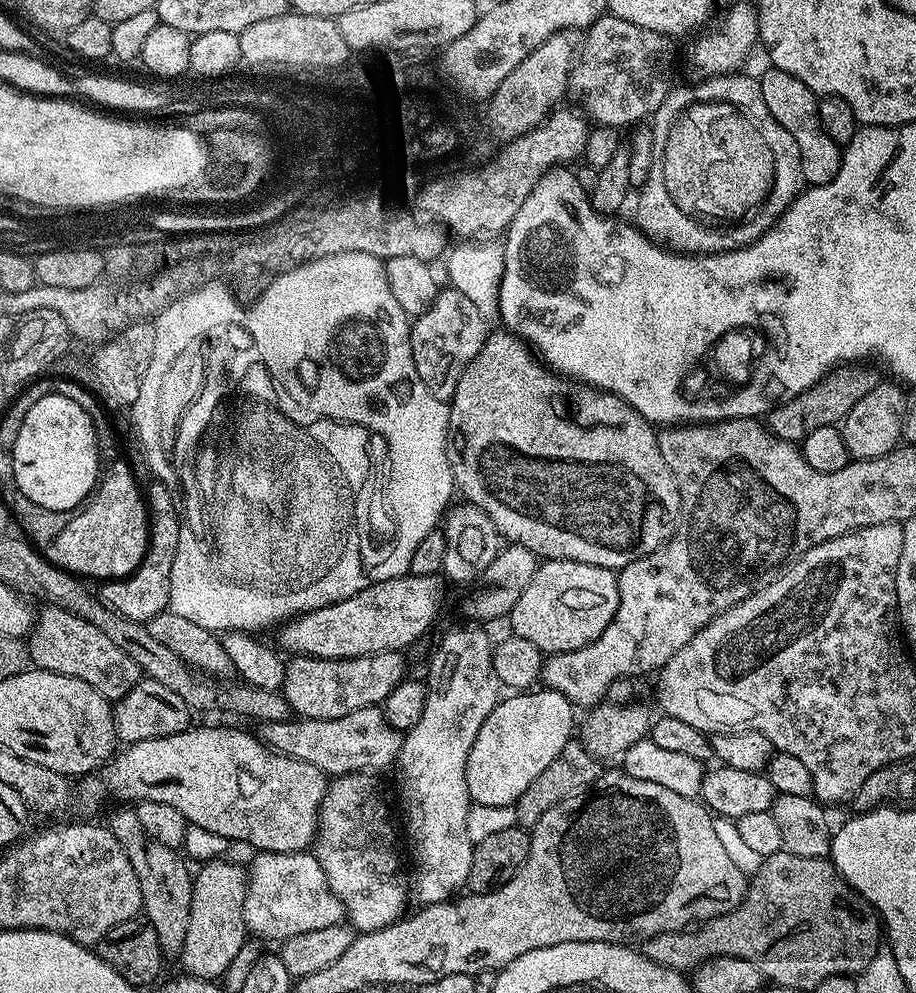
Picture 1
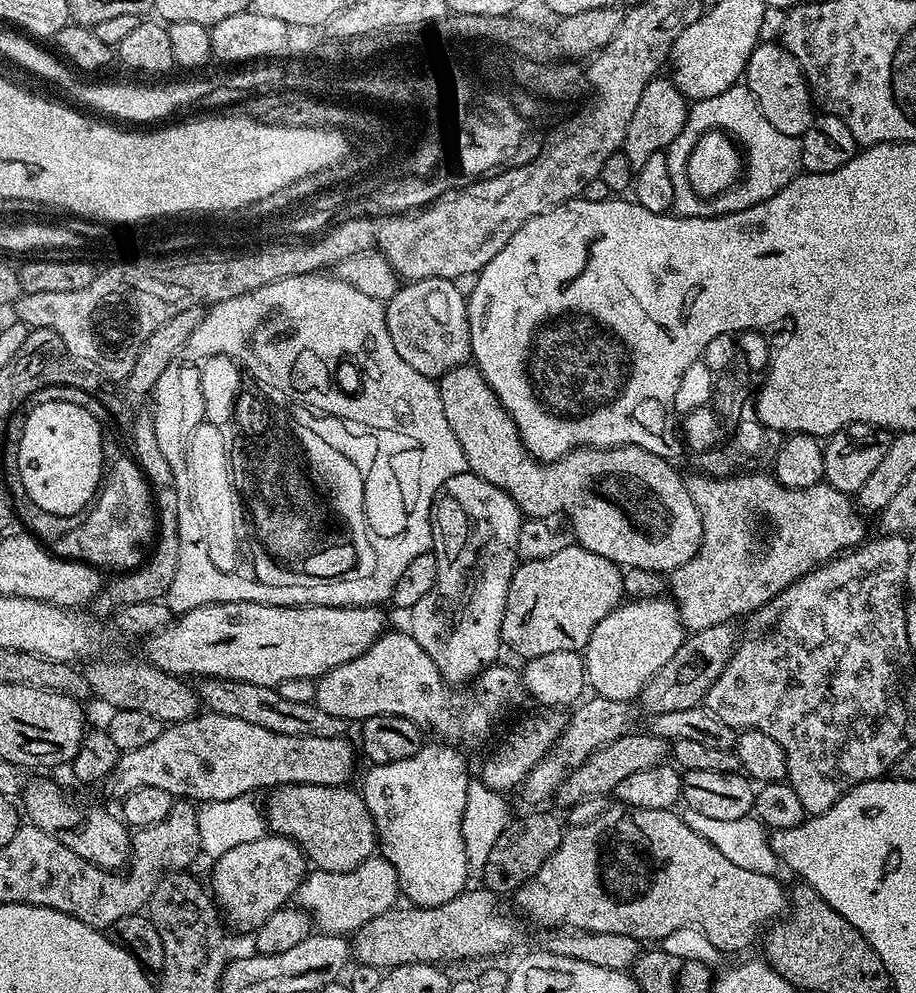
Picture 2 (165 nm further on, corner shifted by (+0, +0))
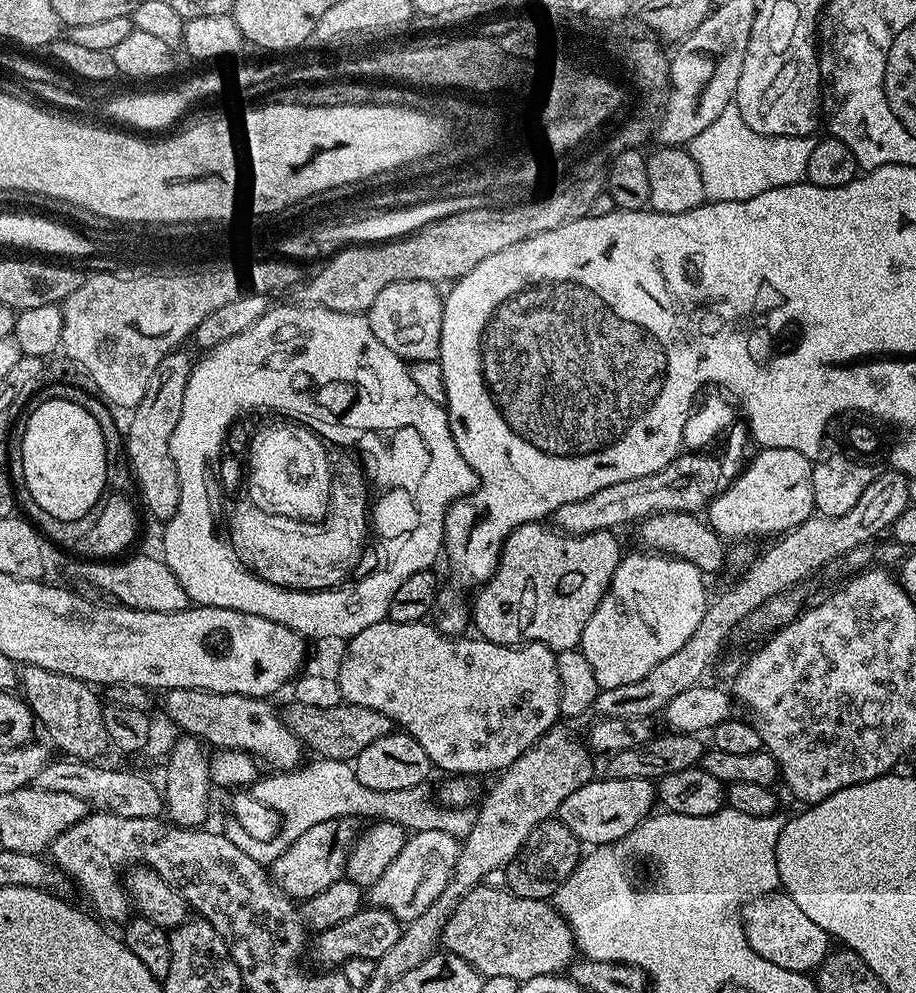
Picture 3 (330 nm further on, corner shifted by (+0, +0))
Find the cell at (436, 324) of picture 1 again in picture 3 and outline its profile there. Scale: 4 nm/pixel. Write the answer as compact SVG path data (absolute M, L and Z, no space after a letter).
M407 280L406 282L390 282L374 298L367 310L368 325L374 330L374 338L386 346L386 350L394 350L401 360L435 360L440 354L440 339L442 338L442 318L444 317L444 296L441 289L425 280Z

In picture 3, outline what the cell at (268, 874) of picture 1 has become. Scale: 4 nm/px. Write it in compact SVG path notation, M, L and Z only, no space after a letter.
M442 830L413 831L405 839L398 858L394 858L394 862L386 866L382 878L372 884L371 907L386 910L401 922L418 918L418 914L423 914L434 902L434 898L438 898L442 890L446 890L458 862L460 845L461 841L457 837Z

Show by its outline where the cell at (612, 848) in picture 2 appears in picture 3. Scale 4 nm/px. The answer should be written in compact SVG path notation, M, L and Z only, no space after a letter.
M783 891L759 896L743 905L742 923L754 954L766 958L766 962L774 962L774 966L782 966L782 970L812 974L828 957L828 932L822 930L822 926L816 925L811 918L806 918L806 913Z

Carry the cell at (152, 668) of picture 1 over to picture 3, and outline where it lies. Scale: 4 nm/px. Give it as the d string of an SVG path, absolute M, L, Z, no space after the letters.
M295 702L289 705L289 708L283 709L282 712L286 727L300 739L301 745L307 751L309 748L312 754L326 760L355 761L356 756L362 754L366 746L370 746L370 742L378 742L378 738L394 731L393 722L390 718L386 718L386 714L378 714L378 710L370 710L366 706L354 706L343 702L338 706L302 706Z

